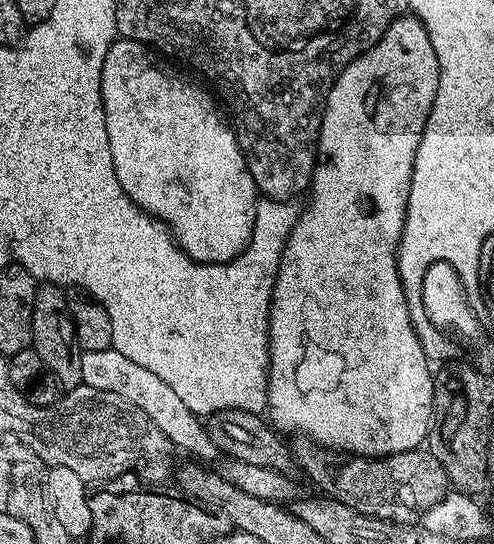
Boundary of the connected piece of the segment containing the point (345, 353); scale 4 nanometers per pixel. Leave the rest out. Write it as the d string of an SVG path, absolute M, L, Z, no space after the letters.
M404 16L396 18L391 23L390 28L381 36L381 40L377 44L373 44L373 48L369 48L357 60L350 62L341 72L341 76L337 76L337 80L333 84L333 88L327 97L327 107L323 109L323 123L319 129L319 144L317 147L317 161L315 164L315 172L311 175L311 185L309 187L309 195L311 199L307 202L307 207L299 210L299 219L295 221L293 232L289 232L289 240L283 249L281 256L281 264L277 272L277 280L273 288L273 296L271 297L271 311L269 312L269 368L267 369L267 409L266 417L275 430L285 432L285 430L299 430L300 435L311 438L319 446L326 446L333 450L346 452L348 454L362 454L364 458L383 458L386 454L396 454L397 452L409 452L410 450L420 449L427 441L427 433L431 427L431 409L435 403L435 383L436 379L431 378L432 363L428 362L425 352L421 348L421 342L417 340L417 332L411 323L409 316L409 308L405 300L403 285L399 280L399 263L397 255L399 252L399 236L403 231L405 216L407 215L407 193L411 187L411 177L413 176L413 160L417 156L417 148L421 144L421 136L425 124L429 120L429 112L433 108L433 100L437 96L437 88L439 87L439 61L437 60L437 52L433 52L433 44L429 40L429 32L425 32L423 23L414 16Z

